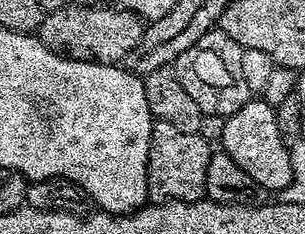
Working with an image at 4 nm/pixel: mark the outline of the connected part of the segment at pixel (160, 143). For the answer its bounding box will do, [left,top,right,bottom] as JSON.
[147,121,213,202]

